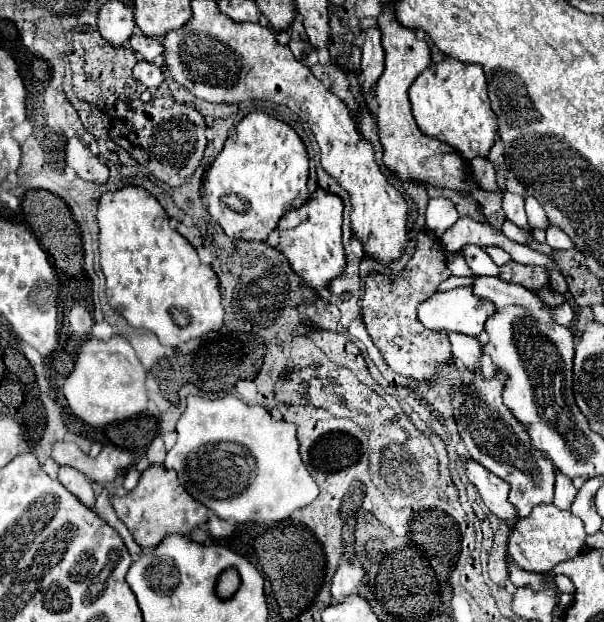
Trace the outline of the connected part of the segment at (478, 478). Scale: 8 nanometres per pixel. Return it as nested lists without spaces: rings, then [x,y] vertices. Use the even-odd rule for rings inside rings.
[[[469,460],[467,462],[467,476],[469,480],[475,484],[477,492],[481,494],[485,506],[499,516],[501,520],[505,520],[507,524],[517,524],[519,514],[515,514],[515,506],[507,500],[507,492],[509,492],[509,484],[501,478],[497,478],[495,474],[487,472],[485,468],[481,468],[477,462]]]

